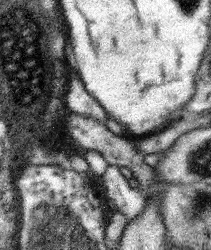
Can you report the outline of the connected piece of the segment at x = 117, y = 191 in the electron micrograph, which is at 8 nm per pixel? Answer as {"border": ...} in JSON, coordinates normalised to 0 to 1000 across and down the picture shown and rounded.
{"border":[[[512,656],[479,712],[512,788],[550,816],[555,840],[607,872],[607,892],[682,856],[706,808],[692,776],[626,752],[559,664]]]}

